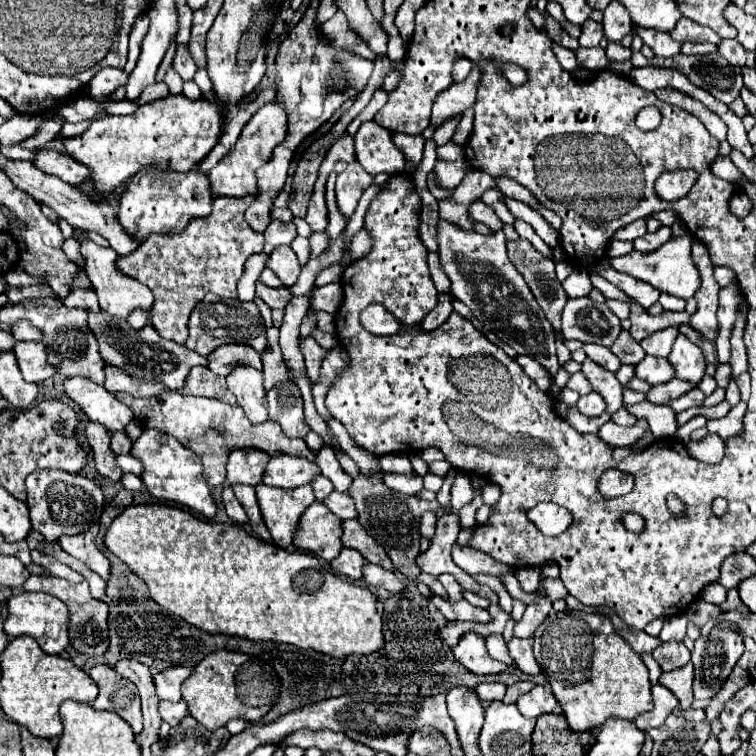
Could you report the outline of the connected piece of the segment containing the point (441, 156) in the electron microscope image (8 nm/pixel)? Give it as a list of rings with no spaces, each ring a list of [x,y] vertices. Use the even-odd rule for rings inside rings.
[[[452,140],[448,144],[444,144],[444,146],[438,148],[438,160],[460,160],[462,156],[464,156],[462,146],[454,144]]]

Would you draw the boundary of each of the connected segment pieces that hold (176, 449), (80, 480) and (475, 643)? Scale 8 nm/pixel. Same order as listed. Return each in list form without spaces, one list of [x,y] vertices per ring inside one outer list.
[[[144,428],[142,436],[132,446],[132,454],[144,464],[142,482],[146,484],[148,492],[154,498],[170,500],[170,502],[176,502],[180,506],[186,506],[186,508],[202,514],[204,518],[214,518],[216,502],[214,502],[210,486],[202,474],[200,458],[192,450],[184,448],[174,436]]]
[[[54,468],[34,470],[32,474],[28,474],[26,492],[32,528],[38,530],[50,542],[58,540],[64,534],[80,534],[88,530],[98,520],[98,514],[102,514],[104,510],[104,496],[94,480]]]
[[[466,632],[460,642],[452,648],[454,658],[468,668],[470,672],[478,674],[478,676],[486,676],[486,674],[500,674],[504,672],[508,666],[502,662],[496,662],[494,658],[490,658],[484,638],[476,632]]]

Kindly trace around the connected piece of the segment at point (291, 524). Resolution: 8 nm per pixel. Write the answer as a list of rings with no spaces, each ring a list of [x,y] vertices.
[[[258,484],[256,496],[268,532],[272,534],[272,540],[280,548],[292,546],[300,516],[314,502],[312,486],[306,484],[304,488],[280,490],[280,488],[268,488],[266,484]]]

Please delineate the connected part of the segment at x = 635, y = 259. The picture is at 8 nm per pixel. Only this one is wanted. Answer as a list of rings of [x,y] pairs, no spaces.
[[[682,234],[682,236],[674,236],[670,238],[666,244],[662,244],[662,248],[658,248],[656,252],[650,252],[650,254],[640,254],[640,252],[630,252],[626,256],[620,256],[620,258],[610,258],[610,266],[618,272],[624,272],[624,274],[630,274],[634,276],[636,280],[642,280],[642,282],[648,282],[652,284],[654,288],[658,288],[660,292],[668,292],[668,294],[674,294],[678,298],[684,298],[684,300],[690,300],[696,290],[700,288],[700,274],[698,274],[698,268],[694,266],[692,262],[692,256],[690,256],[690,248],[692,248],[692,236],[690,234]]]

